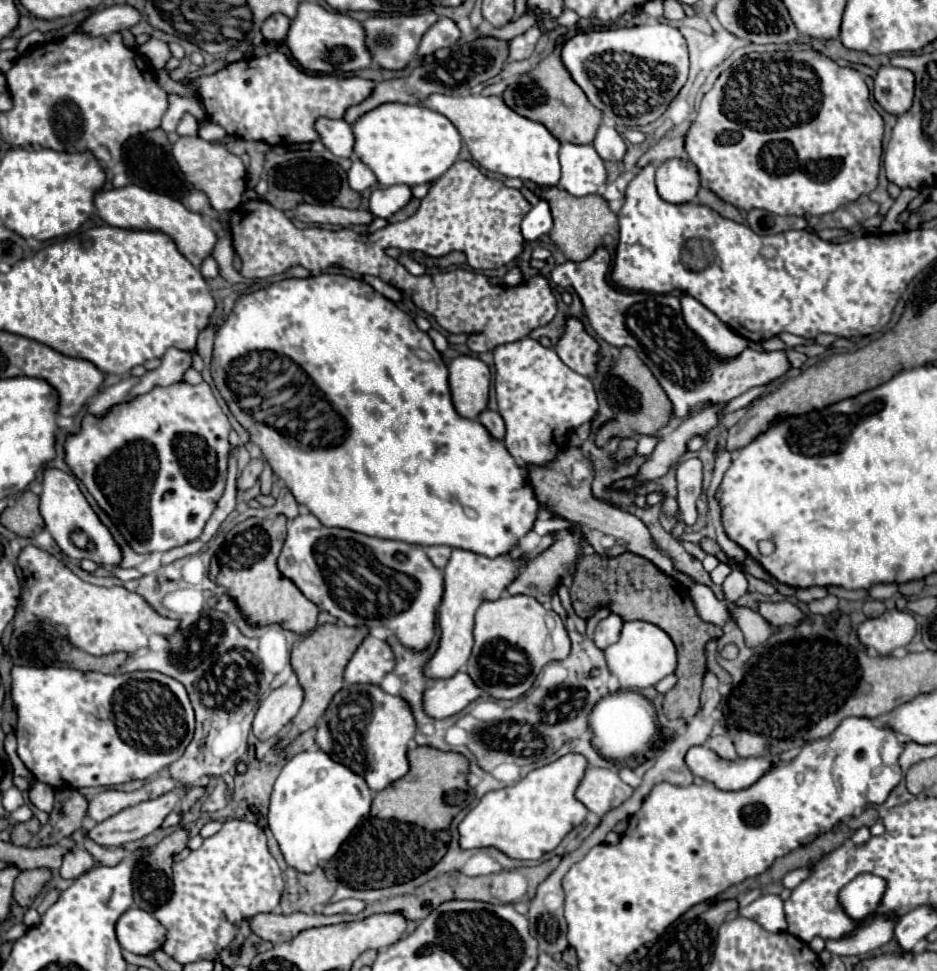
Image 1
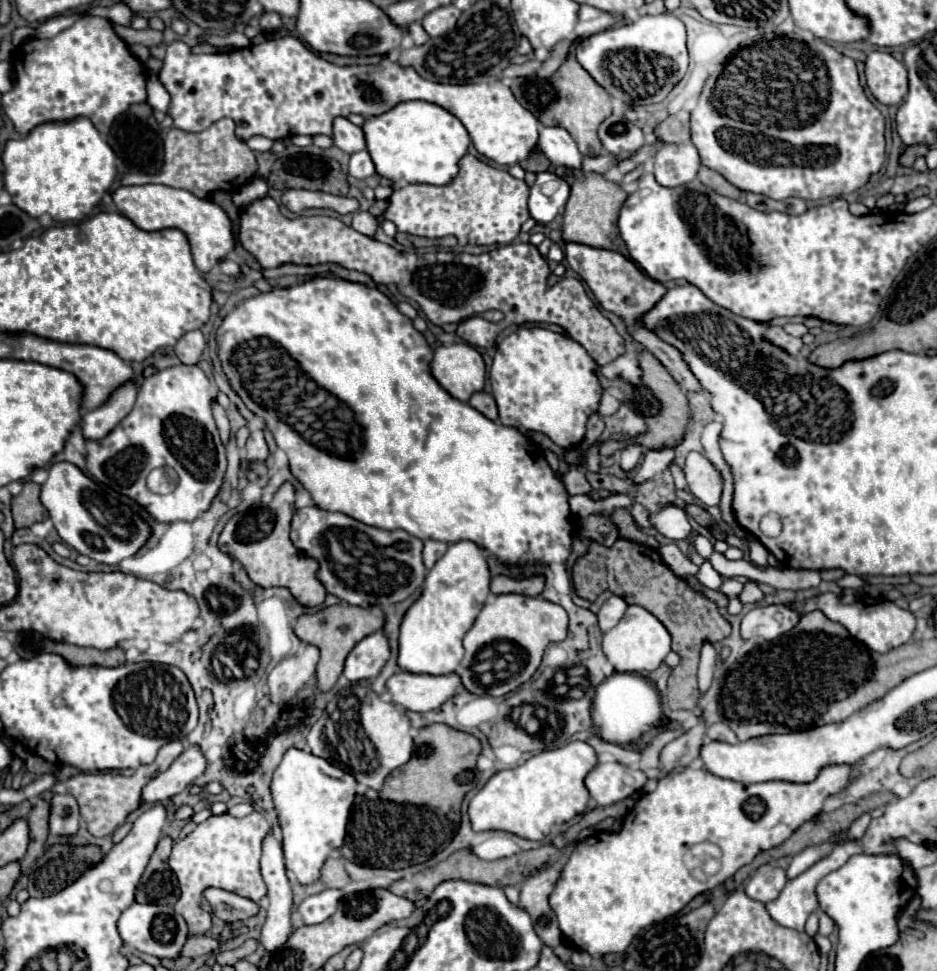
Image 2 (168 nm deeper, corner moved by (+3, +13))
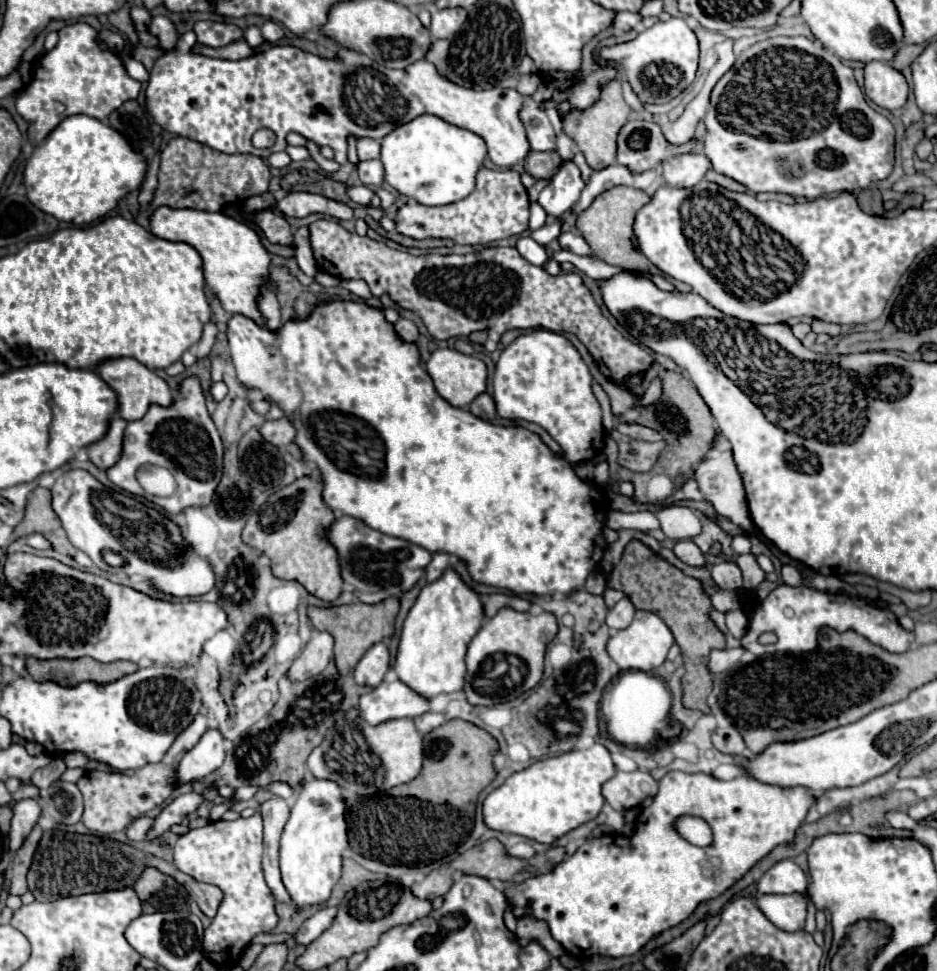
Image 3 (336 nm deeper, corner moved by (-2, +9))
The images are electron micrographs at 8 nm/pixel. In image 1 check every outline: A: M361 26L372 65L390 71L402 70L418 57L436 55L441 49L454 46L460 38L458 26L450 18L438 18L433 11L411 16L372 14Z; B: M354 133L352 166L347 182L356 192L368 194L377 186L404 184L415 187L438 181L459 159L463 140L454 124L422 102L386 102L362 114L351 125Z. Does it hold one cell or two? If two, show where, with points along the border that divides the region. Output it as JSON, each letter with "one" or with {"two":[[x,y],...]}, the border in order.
{"A":{"two":[[438,18],[419,40],[416,50],[418,56]]},"B":{"two":[[353,155],[371,171],[378,185]]}}

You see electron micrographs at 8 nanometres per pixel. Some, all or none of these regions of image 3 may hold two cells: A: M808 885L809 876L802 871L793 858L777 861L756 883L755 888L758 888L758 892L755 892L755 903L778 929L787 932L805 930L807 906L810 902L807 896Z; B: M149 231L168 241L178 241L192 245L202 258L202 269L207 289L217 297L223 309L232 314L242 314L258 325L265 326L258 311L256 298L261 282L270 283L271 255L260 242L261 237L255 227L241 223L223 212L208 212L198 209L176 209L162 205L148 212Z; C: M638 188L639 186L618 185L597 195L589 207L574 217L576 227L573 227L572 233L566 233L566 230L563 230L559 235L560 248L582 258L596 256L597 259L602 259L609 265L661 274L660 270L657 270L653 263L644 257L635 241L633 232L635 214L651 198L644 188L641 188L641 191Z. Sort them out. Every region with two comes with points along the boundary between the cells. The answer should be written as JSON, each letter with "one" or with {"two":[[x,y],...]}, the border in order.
{"A":{"two":[[806,894],[803,892],[791,892],[756,895]]},"B":"one","C":{"two":[[573,230],[576,230],[581,235],[594,256]]}}

